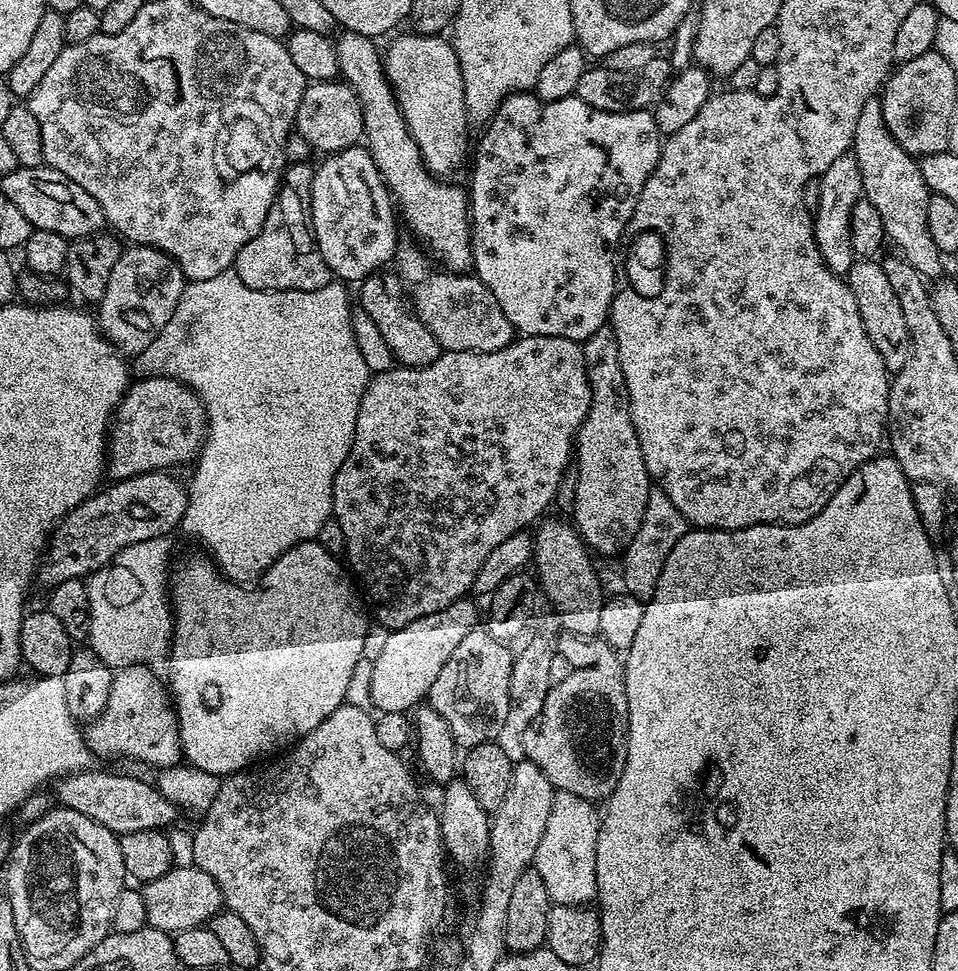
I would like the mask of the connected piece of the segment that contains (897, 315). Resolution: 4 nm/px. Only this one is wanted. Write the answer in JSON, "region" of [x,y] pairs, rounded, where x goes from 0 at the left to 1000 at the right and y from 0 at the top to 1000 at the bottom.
{"region":[[[890,267],[883,287],[885,297],[891,303],[891,311],[896,311],[896,323],[900,323],[900,336],[904,340],[904,348],[912,352],[912,360],[916,360],[916,366],[927,378],[928,384],[939,383],[950,369],[952,359],[950,340],[946,340],[946,327],[942,323],[942,315],[937,315],[937,307],[925,286],[922,271],[913,267]]]}

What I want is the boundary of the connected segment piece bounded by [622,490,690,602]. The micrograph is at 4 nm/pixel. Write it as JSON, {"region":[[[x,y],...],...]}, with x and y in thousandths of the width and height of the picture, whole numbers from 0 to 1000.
{"region":[[[677,506],[674,513],[674,529],[670,529],[670,542],[666,542],[666,550],[662,550],[658,562],[649,570],[649,578],[651,577],[650,609],[664,618],[673,620],[680,618],[685,611],[691,583],[695,583],[695,575],[699,575],[699,566],[704,566],[706,559],[719,546],[718,535],[695,513],[693,507]]]}

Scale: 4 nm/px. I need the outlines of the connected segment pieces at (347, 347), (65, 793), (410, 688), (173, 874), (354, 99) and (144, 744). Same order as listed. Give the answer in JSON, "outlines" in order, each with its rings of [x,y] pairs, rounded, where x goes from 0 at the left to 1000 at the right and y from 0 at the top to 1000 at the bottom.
{"outlines":[[[[245,278],[232,282],[223,282],[223,286],[203,288],[193,291],[190,307],[186,307],[186,315],[182,315],[182,323],[177,332],[152,356],[152,360],[141,368],[140,379],[147,388],[177,387],[191,391],[196,399],[204,400],[213,413],[213,421],[219,434],[216,452],[213,454],[211,472],[204,475],[205,507],[196,513],[196,526],[188,535],[188,544],[198,551],[206,552],[214,560],[216,572],[224,578],[224,582],[243,599],[263,599],[281,585],[299,566],[319,556],[329,556],[330,548],[336,546],[339,535],[347,531],[347,492],[353,488],[355,475],[363,470],[365,450],[372,438],[372,418],[378,414],[380,398],[386,384],[378,371],[377,361],[366,339],[368,318],[363,315],[363,301],[360,294],[348,290],[336,295],[336,299],[261,299],[253,286],[248,286]]],[[[72,794],[57,804],[57,825],[73,834],[81,834],[81,838],[90,838],[90,842],[102,847],[102,851],[111,851],[111,855],[124,862],[140,859],[140,855],[175,855],[184,844],[184,829],[164,814],[162,806],[154,804],[153,807],[142,799],[128,799],[125,795],[78,794]]],[[[489,616],[479,618],[457,632],[445,632],[445,636],[436,636],[424,645],[408,648],[403,665],[391,673],[389,680],[392,681],[384,696],[384,717],[388,720],[387,728],[394,734],[429,734],[446,718],[449,706],[453,706],[453,698],[457,698],[470,674],[474,674],[482,657],[498,646],[497,626],[491,619]]],[[[182,892],[176,898],[169,900],[169,904],[161,904],[157,909],[149,911],[156,956],[164,956],[176,962],[211,956],[234,935],[228,908],[223,908],[223,904],[215,900],[215,896],[204,892],[195,893]]],[[[355,80],[323,85],[315,97],[315,105],[311,105],[307,132],[334,159],[373,151],[380,139],[380,123],[374,97]]],[[[154,686],[126,688],[118,695],[115,706],[115,719],[111,719],[111,731],[102,735],[102,739],[91,743],[86,750],[86,766],[100,779],[109,783],[147,783],[162,793],[183,791],[189,786],[188,745],[184,742],[184,731],[177,720],[176,710],[172,701],[159,693]]]]}

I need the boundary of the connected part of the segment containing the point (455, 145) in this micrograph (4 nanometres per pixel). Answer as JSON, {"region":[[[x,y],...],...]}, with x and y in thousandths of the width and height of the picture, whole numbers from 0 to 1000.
{"region":[[[425,36],[415,38],[405,54],[403,49],[399,58],[401,74],[447,176],[456,185],[468,187],[476,183],[472,181],[478,180],[483,173],[485,176],[491,161],[491,125],[478,56],[462,36]]]}

